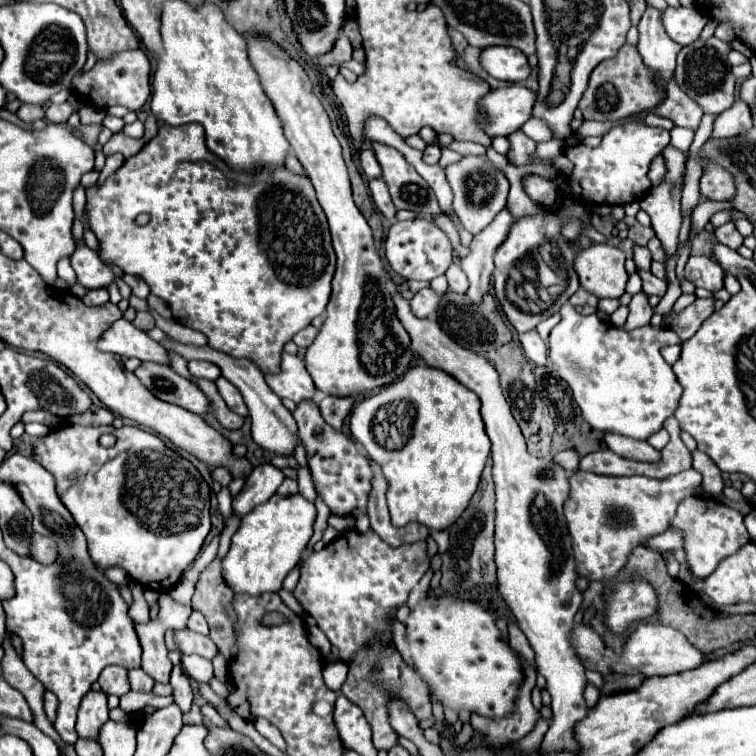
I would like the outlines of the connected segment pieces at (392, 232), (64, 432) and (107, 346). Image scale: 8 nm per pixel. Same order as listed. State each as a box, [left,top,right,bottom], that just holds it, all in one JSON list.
[[385,218,453,280],[33,424,211,592],[99,318,169,364]]

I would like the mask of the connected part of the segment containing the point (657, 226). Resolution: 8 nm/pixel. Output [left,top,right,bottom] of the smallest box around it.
[639,146,685,256]

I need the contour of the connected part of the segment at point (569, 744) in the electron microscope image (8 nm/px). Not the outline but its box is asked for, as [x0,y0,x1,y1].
[393,286,587,752]

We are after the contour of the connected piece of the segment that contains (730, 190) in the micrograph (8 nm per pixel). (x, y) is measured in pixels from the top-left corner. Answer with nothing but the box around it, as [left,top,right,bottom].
[701,164,735,202]

